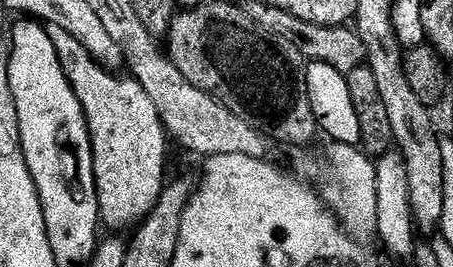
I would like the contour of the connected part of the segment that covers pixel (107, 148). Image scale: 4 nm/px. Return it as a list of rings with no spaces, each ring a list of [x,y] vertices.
[[[49,25],[47,26],[47,34],[57,51],[61,71],[65,71],[65,79],[69,79],[87,120],[87,130],[91,136],[91,150],[93,151],[93,171],[95,172],[95,186],[99,200],[99,215],[102,224],[106,228],[108,225],[111,231],[134,230],[151,214],[153,207],[163,194],[165,184],[163,168],[167,165],[169,138],[161,119],[157,115],[157,107],[153,107],[149,95],[145,95],[145,87],[141,87],[141,83],[137,83],[134,77],[116,75],[112,70],[104,69],[102,65],[97,64],[91,58],[89,51],[85,51],[85,47],[81,47],[81,43],[77,43],[77,39],[73,39],[73,35],[67,34],[61,27]]]

